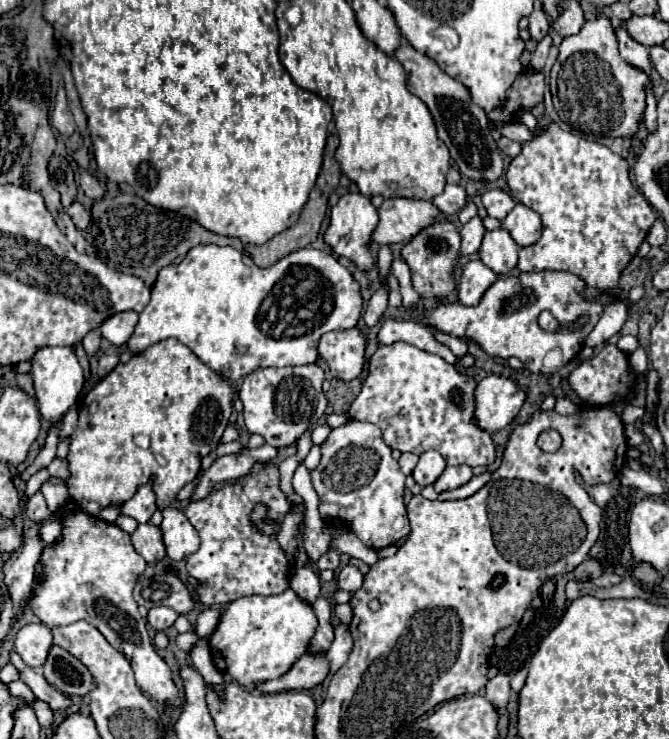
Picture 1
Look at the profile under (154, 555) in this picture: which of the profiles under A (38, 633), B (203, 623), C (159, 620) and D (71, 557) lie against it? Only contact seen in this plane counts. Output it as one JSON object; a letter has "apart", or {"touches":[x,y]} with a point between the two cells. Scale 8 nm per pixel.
{"A":"apart","B":"apart","C":"apart","D":{"touches":[137,551]}}

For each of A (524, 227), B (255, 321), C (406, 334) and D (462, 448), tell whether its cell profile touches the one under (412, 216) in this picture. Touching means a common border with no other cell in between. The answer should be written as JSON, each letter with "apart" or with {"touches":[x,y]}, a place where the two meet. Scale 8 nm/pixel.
{"A":"apart","B":"apart","C":"apart","D":"apart"}

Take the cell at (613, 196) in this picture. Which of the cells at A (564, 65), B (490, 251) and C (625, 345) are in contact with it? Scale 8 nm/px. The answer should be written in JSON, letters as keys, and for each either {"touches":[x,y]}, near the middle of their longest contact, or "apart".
{"A":{"touches":[585,136]},"B":{"touches":[517,257]},"C":"apart"}

